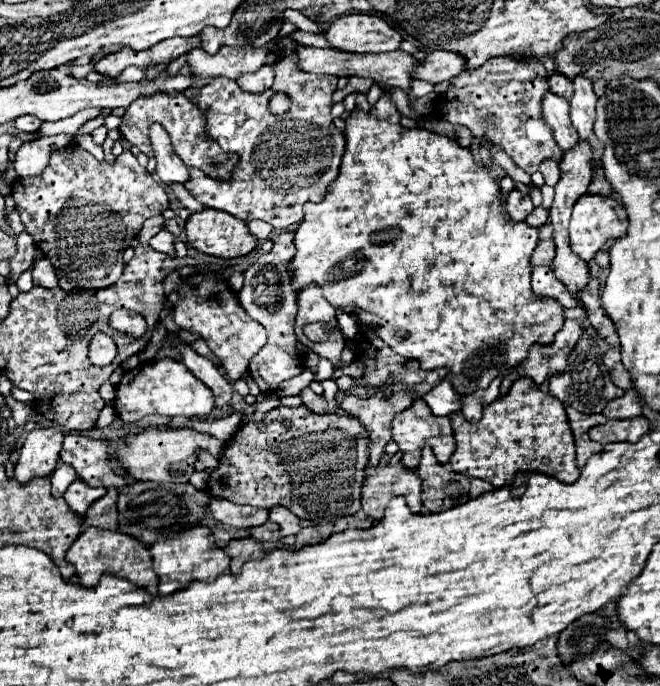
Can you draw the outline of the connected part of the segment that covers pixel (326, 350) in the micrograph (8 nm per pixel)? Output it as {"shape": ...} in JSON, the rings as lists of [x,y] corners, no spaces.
{"shape":[[[336,334],[336,336],[332,336],[332,340],[326,340],[326,342],[322,342],[322,344],[308,342],[308,346],[310,346],[314,352],[318,352],[318,356],[324,356],[324,358],[328,358],[332,364],[336,364],[336,362],[340,360],[340,354],[342,354],[344,346],[346,346],[346,340],[344,340],[342,334]]]}

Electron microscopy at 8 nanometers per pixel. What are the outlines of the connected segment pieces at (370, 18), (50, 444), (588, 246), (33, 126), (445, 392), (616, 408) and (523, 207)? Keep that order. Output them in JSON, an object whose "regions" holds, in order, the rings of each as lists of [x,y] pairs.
{"regions":[[[[376,14],[340,16],[326,30],[332,48],[348,52],[392,52],[400,46],[402,36]]],[[[36,428],[28,434],[20,448],[20,460],[14,470],[18,482],[28,482],[36,476],[50,476],[58,464],[64,434],[56,428]]],[[[584,194],[576,200],[574,212],[572,212],[572,218],[570,218],[572,252],[588,262],[588,260],[594,258],[594,254],[602,248],[602,244],[608,238],[624,236],[626,228],[628,228],[628,216],[624,212],[624,206],[618,200],[614,200],[610,196],[600,196],[600,194]]],[[[24,114],[24,116],[20,116],[20,118],[16,118],[14,120],[14,124],[16,124],[16,128],[18,130],[22,130],[22,132],[36,132],[38,128],[40,128],[40,120],[36,120],[36,116],[28,116],[28,114]]],[[[442,380],[438,386],[434,386],[422,398],[436,416],[448,416],[448,414],[454,414],[454,412],[462,410],[460,396],[456,394],[454,386],[448,380]]],[[[634,388],[626,390],[624,396],[614,398],[606,404],[606,408],[602,410],[602,414],[606,418],[634,418],[642,414],[642,406],[640,406],[640,396]]],[[[512,190],[506,196],[506,210],[508,210],[510,218],[518,222],[518,220],[524,220],[534,210],[534,204],[528,194],[524,194],[520,190]]]]}

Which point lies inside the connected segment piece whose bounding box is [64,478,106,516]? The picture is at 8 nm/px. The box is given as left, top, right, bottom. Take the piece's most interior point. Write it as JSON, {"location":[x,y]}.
{"location":[79,495]}

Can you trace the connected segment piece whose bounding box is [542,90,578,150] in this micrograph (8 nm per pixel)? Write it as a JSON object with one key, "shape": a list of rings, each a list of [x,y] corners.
{"shape":[[[548,90],[542,98],[542,120],[552,128],[554,140],[562,150],[568,150],[572,144],[576,144],[578,132],[572,128],[566,98],[560,98]]]}

